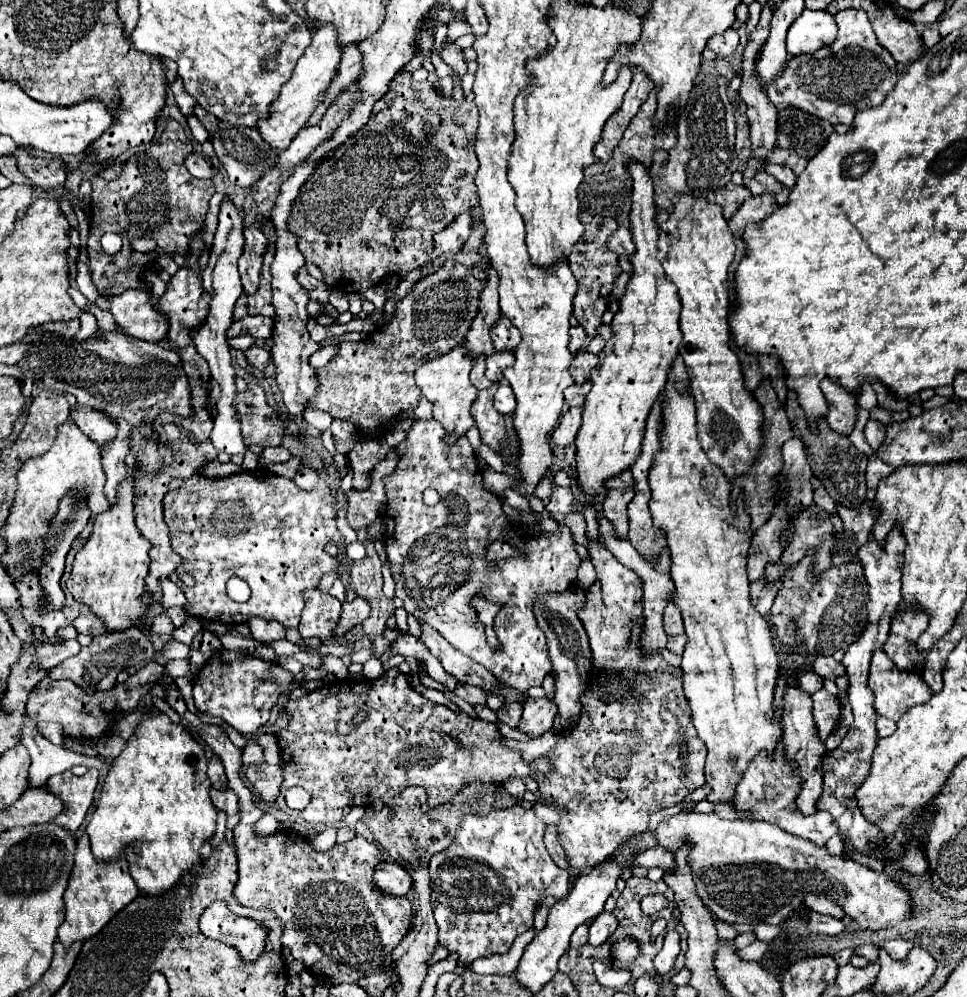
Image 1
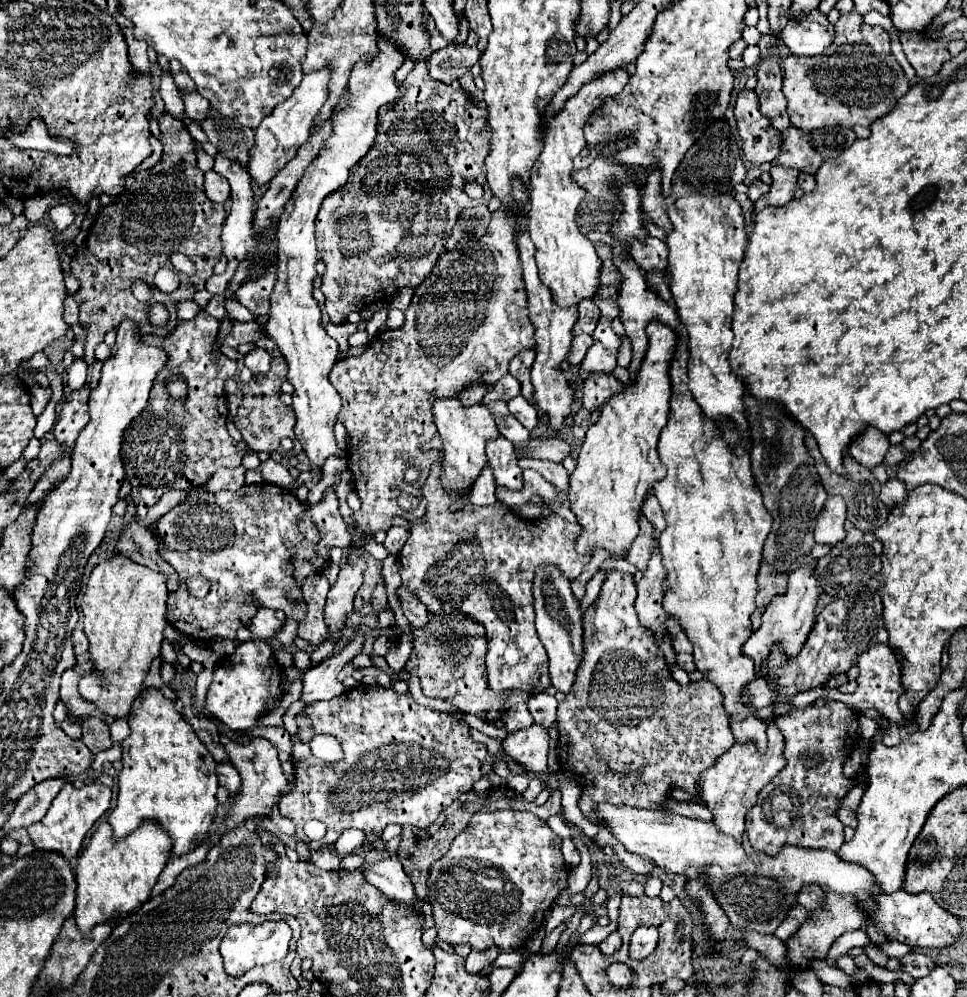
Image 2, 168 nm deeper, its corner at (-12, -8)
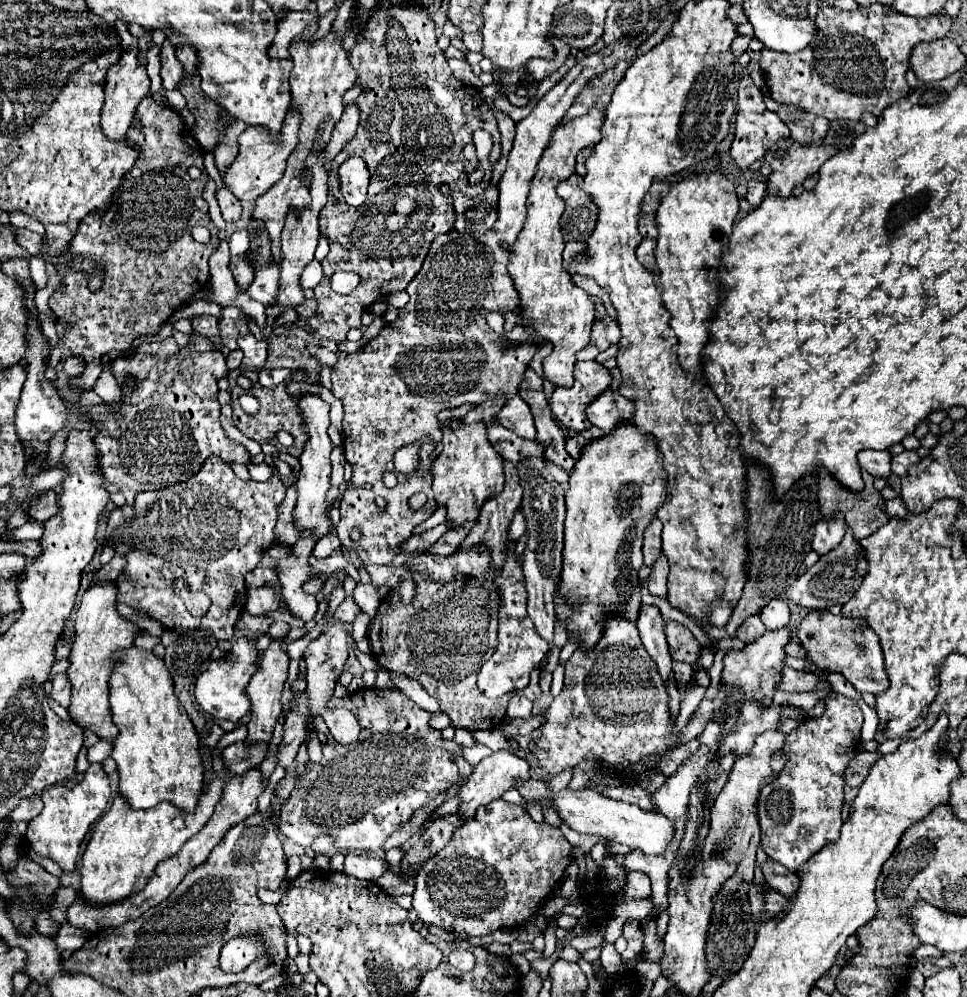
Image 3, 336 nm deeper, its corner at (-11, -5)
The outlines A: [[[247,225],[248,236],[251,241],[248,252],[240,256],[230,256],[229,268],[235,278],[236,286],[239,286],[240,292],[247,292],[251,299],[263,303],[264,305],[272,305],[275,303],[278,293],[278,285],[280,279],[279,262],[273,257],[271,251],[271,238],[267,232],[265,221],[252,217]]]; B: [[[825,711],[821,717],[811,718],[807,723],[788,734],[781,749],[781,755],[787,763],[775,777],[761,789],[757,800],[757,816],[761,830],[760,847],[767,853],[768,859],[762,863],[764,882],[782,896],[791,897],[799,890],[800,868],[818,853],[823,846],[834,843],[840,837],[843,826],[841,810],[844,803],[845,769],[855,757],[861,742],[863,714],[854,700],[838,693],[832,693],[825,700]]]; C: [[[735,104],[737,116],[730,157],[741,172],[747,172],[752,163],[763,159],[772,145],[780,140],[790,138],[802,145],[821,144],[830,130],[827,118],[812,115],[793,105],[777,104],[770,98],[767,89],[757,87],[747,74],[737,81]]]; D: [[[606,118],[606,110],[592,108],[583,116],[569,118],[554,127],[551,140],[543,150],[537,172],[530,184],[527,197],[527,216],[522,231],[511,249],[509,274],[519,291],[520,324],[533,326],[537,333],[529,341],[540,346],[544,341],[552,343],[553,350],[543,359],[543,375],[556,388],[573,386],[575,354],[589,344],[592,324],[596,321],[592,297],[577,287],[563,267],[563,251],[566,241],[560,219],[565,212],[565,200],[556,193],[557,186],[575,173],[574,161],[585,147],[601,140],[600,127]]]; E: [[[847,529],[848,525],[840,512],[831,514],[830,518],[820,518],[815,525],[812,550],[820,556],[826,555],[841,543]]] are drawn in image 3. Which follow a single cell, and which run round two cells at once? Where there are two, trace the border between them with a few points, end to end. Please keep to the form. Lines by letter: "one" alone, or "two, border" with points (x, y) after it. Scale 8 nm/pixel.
A: two, border (244, 255), (243, 259), (252, 268), (253, 272), (252, 281), (246, 287), (246, 291)
B: two, border (768, 858), (780, 862), (788, 870), (797, 872)
C: two, border (763, 89), (761, 92), (764, 104), (789, 129), (790, 137)
D: one
E: one

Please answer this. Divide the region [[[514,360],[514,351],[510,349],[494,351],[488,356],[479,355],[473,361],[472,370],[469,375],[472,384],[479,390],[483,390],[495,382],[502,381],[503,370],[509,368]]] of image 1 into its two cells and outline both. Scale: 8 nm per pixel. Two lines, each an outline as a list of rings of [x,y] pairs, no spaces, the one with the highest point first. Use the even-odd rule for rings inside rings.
[[[503,349],[487,356],[486,377],[493,383],[502,381],[503,370],[509,368],[515,360],[514,351]]]
[[[479,355],[479,357],[473,361],[472,370],[469,375],[472,384],[479,390],[486,389],[493,384],[493,382],[486,377],[486,363],[487,356]]]

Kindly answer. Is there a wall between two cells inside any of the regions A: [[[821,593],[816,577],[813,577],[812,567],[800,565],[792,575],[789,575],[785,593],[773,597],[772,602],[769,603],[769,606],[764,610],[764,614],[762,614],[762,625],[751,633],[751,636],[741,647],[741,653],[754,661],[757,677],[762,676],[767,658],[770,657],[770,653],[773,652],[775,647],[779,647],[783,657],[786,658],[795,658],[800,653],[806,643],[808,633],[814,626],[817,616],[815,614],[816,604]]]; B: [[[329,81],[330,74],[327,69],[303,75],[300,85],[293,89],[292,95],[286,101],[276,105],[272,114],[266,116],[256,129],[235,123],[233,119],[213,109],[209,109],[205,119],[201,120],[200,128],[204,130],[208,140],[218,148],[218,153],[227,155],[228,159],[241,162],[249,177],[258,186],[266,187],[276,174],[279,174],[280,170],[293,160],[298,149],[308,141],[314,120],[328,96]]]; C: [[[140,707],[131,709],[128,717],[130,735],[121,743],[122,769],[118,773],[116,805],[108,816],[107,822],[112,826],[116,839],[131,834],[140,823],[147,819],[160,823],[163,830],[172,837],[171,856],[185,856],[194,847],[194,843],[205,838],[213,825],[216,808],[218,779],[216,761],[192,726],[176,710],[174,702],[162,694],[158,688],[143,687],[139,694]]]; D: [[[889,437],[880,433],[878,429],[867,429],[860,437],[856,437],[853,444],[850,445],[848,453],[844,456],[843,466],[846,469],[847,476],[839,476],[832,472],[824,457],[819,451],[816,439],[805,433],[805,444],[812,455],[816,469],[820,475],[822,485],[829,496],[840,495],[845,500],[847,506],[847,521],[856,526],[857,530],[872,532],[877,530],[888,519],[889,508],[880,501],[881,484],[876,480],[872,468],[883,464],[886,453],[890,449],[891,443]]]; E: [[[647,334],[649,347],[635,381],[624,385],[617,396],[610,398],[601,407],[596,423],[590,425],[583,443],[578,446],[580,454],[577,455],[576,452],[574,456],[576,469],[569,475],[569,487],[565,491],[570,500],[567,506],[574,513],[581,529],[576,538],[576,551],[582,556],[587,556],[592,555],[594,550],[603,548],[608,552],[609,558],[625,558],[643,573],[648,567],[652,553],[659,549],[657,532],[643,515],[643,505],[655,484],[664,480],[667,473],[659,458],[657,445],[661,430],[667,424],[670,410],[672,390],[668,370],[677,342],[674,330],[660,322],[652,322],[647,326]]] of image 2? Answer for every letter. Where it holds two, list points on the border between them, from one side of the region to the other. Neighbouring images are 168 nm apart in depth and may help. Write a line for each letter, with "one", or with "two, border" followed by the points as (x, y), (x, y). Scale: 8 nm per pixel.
A: one
B: two, border (253, 129), (252, 144), (248, 148), (248, 159), (245, 166)
C: one
D: two, border (848, 451), (857, 461), (871, 471)
E: two, border (642, 515), (638, 518), (639, 530), (631, 542), (626, 557)

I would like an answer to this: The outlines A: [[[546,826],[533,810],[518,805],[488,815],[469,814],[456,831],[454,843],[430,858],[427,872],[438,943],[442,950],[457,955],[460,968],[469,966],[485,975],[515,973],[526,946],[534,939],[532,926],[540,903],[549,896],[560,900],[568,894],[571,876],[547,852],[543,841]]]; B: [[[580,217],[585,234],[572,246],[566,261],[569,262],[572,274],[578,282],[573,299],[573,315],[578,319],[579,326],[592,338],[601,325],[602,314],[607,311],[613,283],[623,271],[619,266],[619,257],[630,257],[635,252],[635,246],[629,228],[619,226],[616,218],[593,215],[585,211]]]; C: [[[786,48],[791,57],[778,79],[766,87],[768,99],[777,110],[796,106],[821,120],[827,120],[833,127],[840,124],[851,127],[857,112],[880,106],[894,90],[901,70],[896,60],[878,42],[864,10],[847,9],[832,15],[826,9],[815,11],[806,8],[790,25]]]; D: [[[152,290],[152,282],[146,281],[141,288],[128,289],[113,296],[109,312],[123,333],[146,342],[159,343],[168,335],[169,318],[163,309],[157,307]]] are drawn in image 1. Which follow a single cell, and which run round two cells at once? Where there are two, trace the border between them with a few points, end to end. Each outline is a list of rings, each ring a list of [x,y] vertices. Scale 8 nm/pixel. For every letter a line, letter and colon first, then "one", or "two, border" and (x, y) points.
A: two, border (532, 930), (528, 929), (521, 933), (503, 953), (479, 956), (471, 966)
B: two, border (619, 226), (605, 241), (605, 246), (618, 257)
C: two, border (834, 15), (837, 25), (834, 41), (813, 53), (791, 57)
D: one

